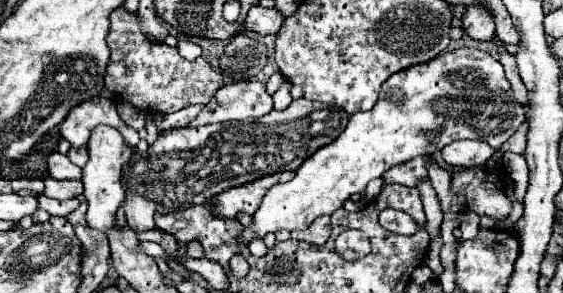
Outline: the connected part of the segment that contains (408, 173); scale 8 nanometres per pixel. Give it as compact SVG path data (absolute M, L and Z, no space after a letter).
M418 156L406 164L398 164L394 168L390 168L382 178L386 184L396 182L396 184L404 184L404 186L416 186L418 178L426 176L426 158Z

